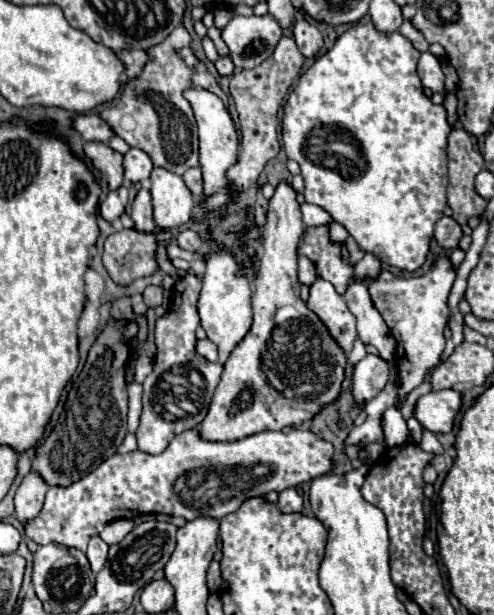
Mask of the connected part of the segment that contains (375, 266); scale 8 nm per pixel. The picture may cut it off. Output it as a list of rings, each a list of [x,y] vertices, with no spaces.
[[[364,254],[364,258],[354,266],[354,274],[362,276],[368,284],[372,284],[376,280],[376,276],[380,274],[380,262],[374,256]]]

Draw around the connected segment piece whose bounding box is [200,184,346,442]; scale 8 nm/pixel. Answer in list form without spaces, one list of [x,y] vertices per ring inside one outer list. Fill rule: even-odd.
[[[280,184],[270,200],[264,226],[264,252],[252,296],[254,324],[224,364],[210,410],[200,424],[206,440],[230,442],[264,430],[300,426],[340,396],[346,378],[346,354],[322,320],[300,298],[296,248],[302,234],[304,224],[296,192],[292,186]],[[288,304],[298,310],[296,318],[290,318],[286,324],[276,324],[276,310]]]

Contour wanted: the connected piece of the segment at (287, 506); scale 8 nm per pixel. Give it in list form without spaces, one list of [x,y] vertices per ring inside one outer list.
[[[286,488],[284,492],[280,492],[280,498],[278,498],[278,510],[284,512],[284,514],[290,514],[290,512],[302,512],[304,510],[304,500],[302,496],[296,492],[296,488]]]

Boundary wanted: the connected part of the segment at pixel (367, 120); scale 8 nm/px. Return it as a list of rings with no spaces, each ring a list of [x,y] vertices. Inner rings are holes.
[[[372,22],[368,24],[356,24],[350,30],[346,30],[336,44],[320,56],[298,80],[298,84],[292,88],[286,104],[284,104],[284,118],[282,118],[282,140],[288,158],[296,160],[302,168],[302,176],[306,182],[304,198],[308,204],[316,204],[324,208],[334,222],[342,224],[348,234],[358,242],[360,250],[374,254],[380,262],[414,272],[418,270],[430,250],[430,240],[434,236],[434,226],[436,222],[444,216],[444,206],[446,206],[446,186],[448,186],[448,158],[446,158],[446,142],[452,126],[446,120],[446,110],[444,106],[434,106],[430,98],[424,96],[422,92],[422,82],[416,74],[416,64],[418,64],[420,52],[410,44],[408,38],[404,38],[400,32],[394,32],[390,36],[380,34]]]

